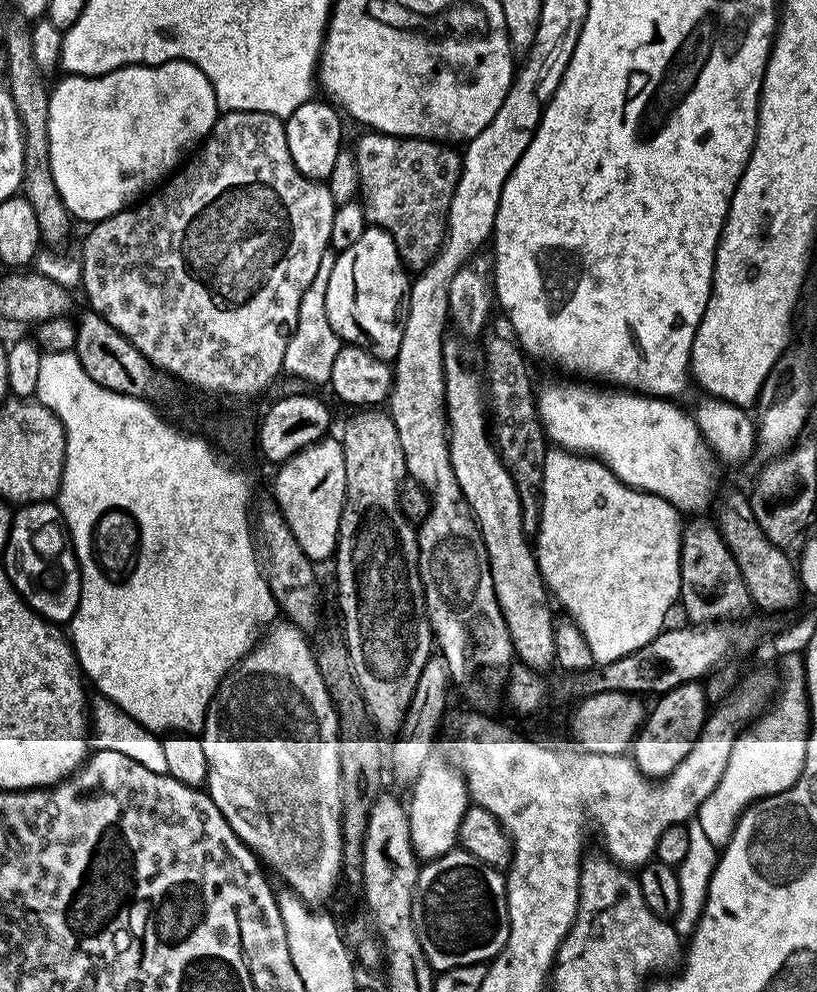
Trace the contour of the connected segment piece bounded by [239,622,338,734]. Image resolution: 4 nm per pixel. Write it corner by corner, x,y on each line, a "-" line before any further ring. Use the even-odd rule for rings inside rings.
291,622
280,623
273,623
263,633
263,636
265,635
264,641
261,644
259,641
239,664
243,666
244,670
268,670
268,672
288,676
306,694
306,698
310,700
314,712
320,712
320,716
324,720
322,722
322,734
330,734
334,730
335,724
338,723
336,709
332,706
332,699
328,693
326,682
322,682
322,674
318,674
313,645
311,643
308,645
308,640
304,637
307,636
305,629
298,628

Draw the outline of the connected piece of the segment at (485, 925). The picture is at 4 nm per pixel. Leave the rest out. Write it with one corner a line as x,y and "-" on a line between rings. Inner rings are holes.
453,850
445,854
445,856
439,856
436,860
427,861
420,868
420,876
416,879
416,889
414,890
414,930
418,934
418,942
422,946
422,954
428,959
428,965
437,973
450,970
454,966
470,966
471,964
482,964
491,961
493,956
497,956
500,953
502,946
506,946
506,938
508,937
508,890
505,877
486,862
474,858
474,854
463,850

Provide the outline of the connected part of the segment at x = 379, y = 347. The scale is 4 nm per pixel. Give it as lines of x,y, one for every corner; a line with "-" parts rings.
365,227
358,242
354,242
349,248
339,249
334,270
330,270
330,286
326,286
326,318
330,318
330,326
344,344
358,346
374,354
374,358
379,360
395,361
398,346
402,346
402,313
406,308
410,287
410,276
407,274
409,275
398,254
394,238
390,238
390,234
381,228

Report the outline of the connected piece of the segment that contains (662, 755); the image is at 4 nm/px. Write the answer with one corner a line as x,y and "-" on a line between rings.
696,682
683,684
670,692
663,693
653,710
647,713
636,739
633,740
632,757
644,776
660,779
672,773
686,758
700,736
701,730
710,712
708,696
705,689

